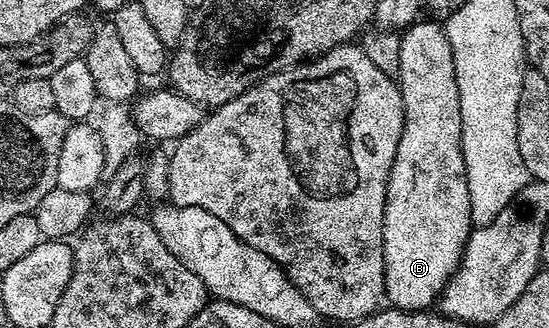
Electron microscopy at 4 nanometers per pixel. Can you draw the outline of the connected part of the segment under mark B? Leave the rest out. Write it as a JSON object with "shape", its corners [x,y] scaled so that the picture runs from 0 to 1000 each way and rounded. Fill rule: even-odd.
{"shape":[[[765,58],[734,91],[732,180],[725,256],[736,305],[736,396],[710,521],[699,634],[699,899],[709,933],[745,948],[780,948],[796,927],[805,884],[838,811],[852,723],[863,695],[856,643],[856,582],[842,473],[842,338],[834,302],[834,241],[827,155],[807,73]]]}

